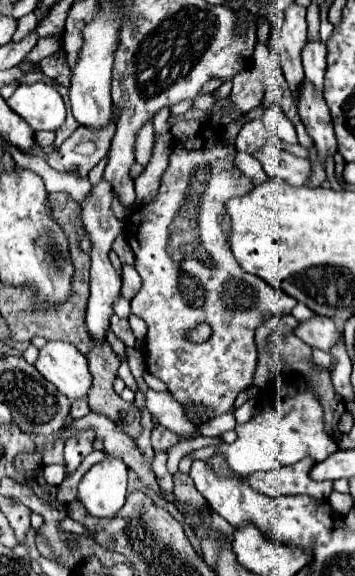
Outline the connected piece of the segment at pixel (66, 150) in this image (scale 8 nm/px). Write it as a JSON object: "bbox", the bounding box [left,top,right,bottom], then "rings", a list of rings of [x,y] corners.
{"bbox":[48,112,114,176],"rings":[[[114,112],[108,128],[92,132],[80,126],[60,148],[50,152],[48,164],[58,172],[70,172],[74,176],[88,176],[88,172],[106,156],[110,140],[114,136]]]}

